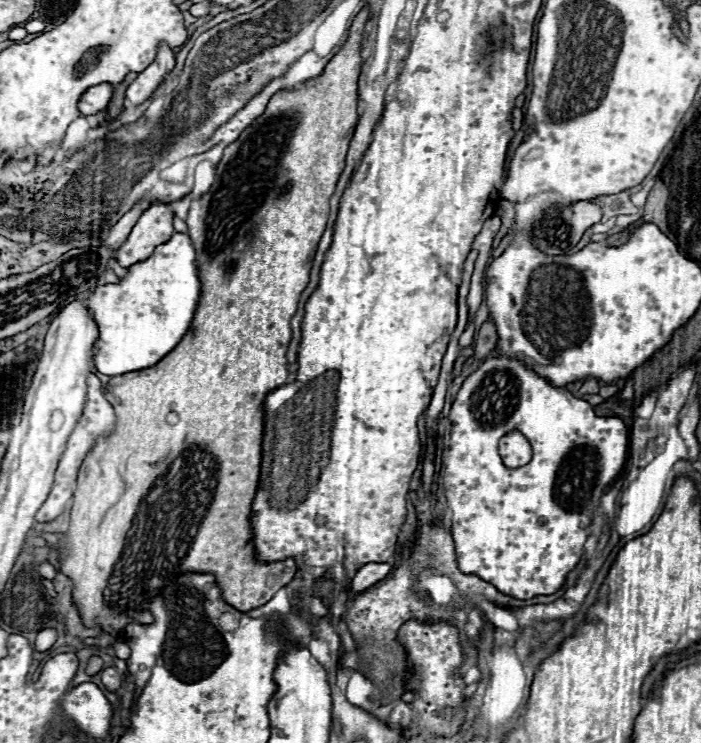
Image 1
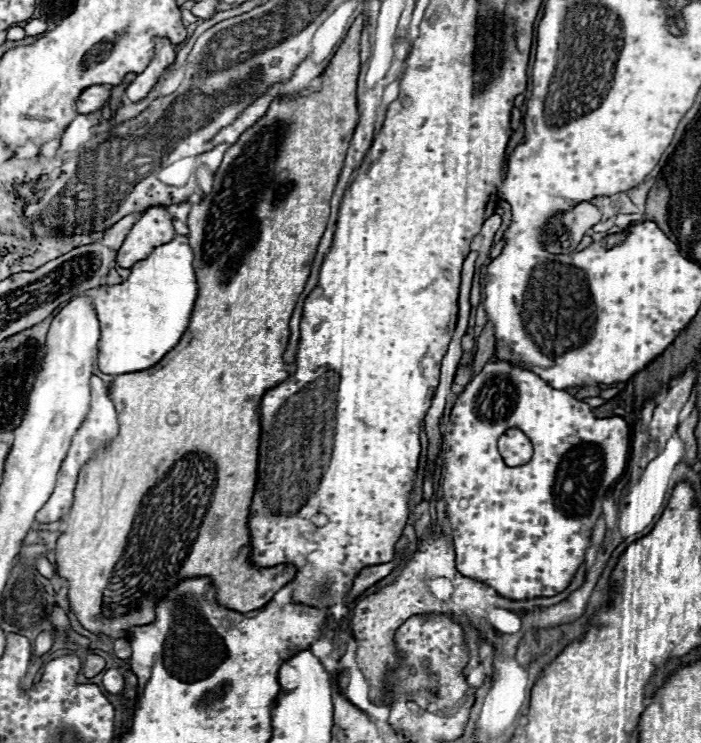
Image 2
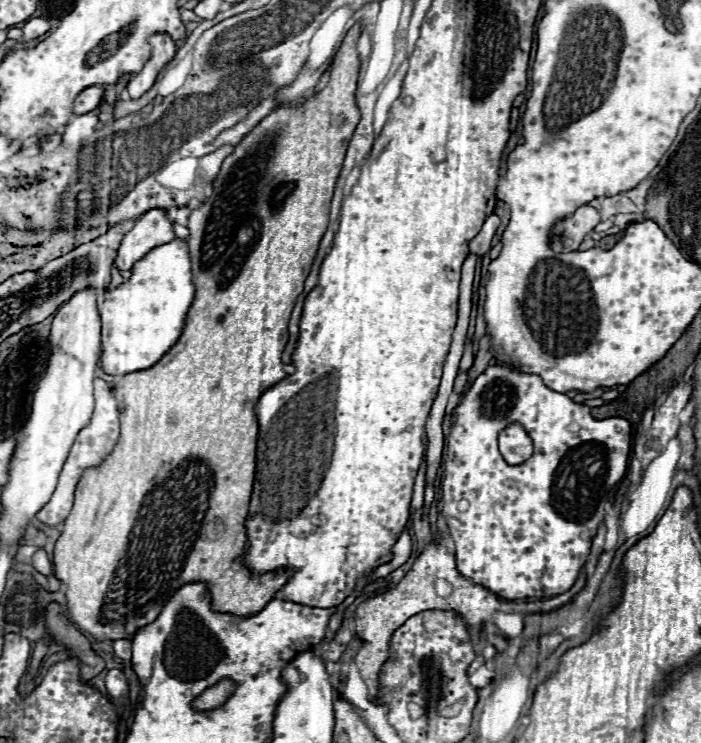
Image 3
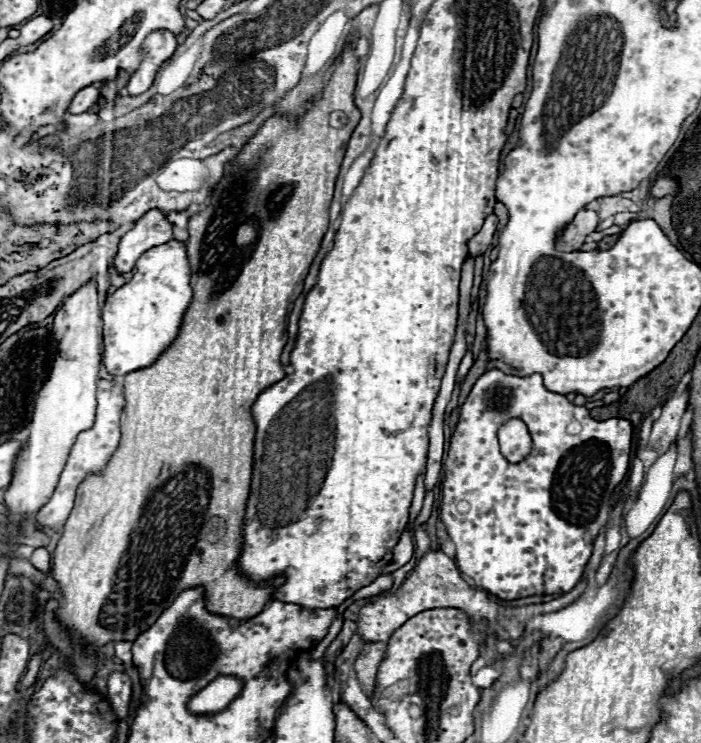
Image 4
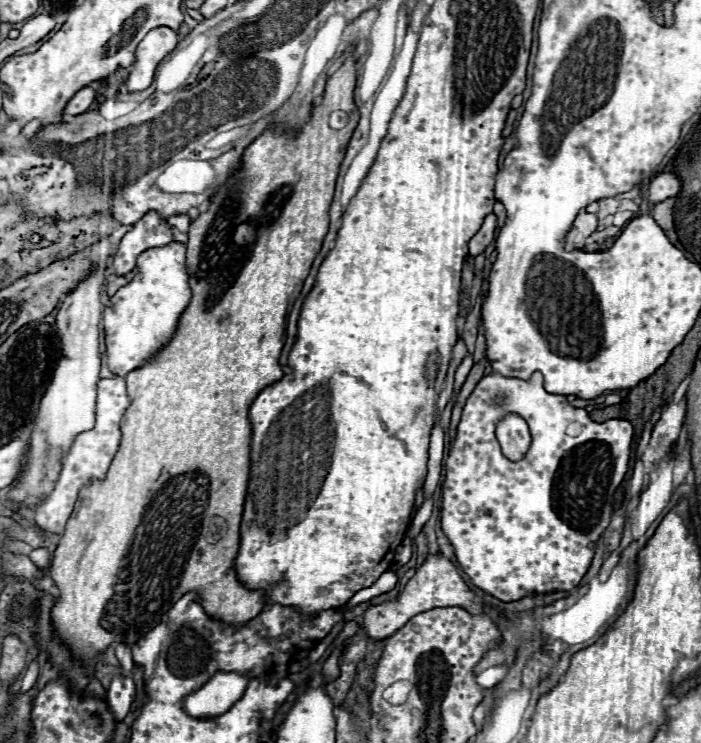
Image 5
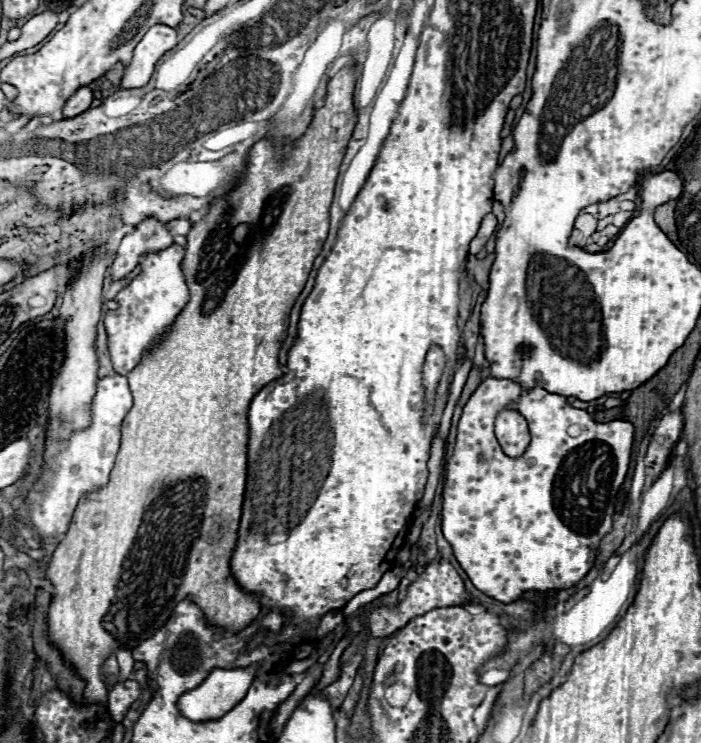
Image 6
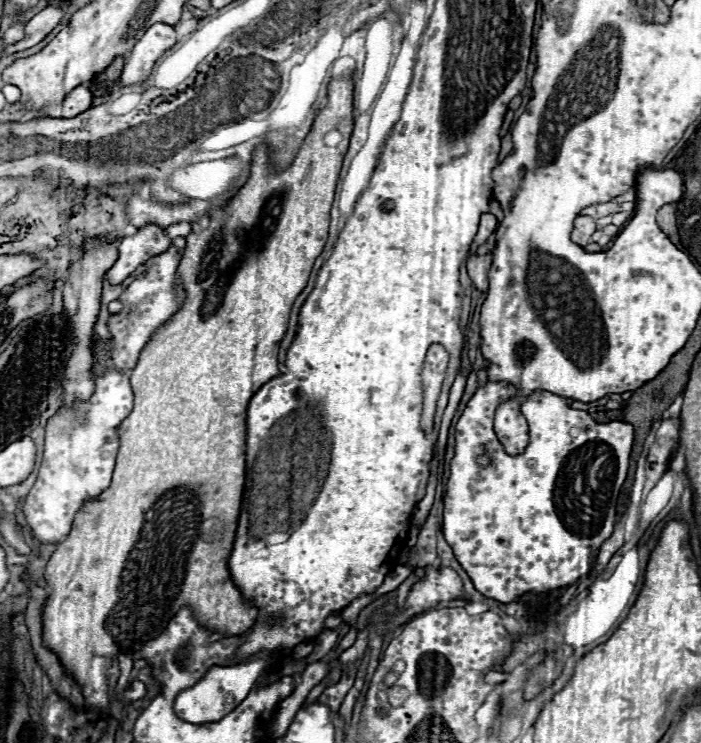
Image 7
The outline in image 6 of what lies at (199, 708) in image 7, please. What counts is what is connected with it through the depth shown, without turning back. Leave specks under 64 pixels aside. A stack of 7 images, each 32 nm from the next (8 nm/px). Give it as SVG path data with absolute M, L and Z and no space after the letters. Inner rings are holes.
M256 666L236 668L236 670L216 668L198 688L180 696L180 700L178 700L180 712L188 720L218 720L218 716L224 716L226 712L230 712L230 708L234 708L234 704L238 704L238 700L242 700L242 696L246 696L246 688L250 688L250 684L254 680L254 672L256 672Z

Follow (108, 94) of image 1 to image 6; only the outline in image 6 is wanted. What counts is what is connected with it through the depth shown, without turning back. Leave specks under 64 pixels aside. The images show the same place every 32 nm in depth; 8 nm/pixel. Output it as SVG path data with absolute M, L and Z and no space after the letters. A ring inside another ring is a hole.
M82 86L82 88L78 88L78 90L66 100L66 104L64 104L64 108L62 108L62 114L64 114L64 116L78 116L78 114L82 114L82 112L86 112L86 110L90 108L92 100L94 100L92 88Z

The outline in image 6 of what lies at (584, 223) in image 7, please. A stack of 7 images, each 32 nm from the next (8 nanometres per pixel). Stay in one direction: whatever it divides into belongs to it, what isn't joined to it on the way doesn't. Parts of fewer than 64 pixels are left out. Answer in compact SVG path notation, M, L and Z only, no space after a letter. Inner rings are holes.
M578 214L576 222L574 222L574 230L570 232L568 244L570 246L586 246L588 238L596 232L596 218L592 214Z

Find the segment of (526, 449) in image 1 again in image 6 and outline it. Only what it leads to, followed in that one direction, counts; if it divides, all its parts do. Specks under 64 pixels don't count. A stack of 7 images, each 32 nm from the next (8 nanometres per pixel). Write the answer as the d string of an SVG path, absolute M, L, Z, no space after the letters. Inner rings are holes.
M504 410L496 420L496 438L510 458L520 458L530 440L528 440L528 428L524 428L524 420L514 410Z

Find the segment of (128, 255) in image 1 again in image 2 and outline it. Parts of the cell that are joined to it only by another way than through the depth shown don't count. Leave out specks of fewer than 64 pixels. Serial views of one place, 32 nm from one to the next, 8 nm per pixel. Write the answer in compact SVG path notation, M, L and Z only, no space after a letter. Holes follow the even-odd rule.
M152 206L148 208L140 220L134 224L130 234L126 236L124 244L118 250L116 262L122 268L130 268L136 262L150 256L150 252L158 244L166 244L166 240L174 238L172 216L166 206Z

